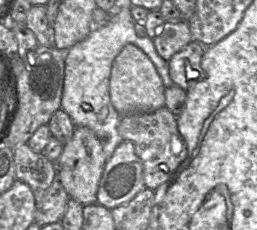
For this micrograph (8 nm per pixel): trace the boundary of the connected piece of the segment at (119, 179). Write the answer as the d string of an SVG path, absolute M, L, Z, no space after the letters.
M122 141L107 160L97 191L97 203L114 209L145 188L143 164L131 141Z

